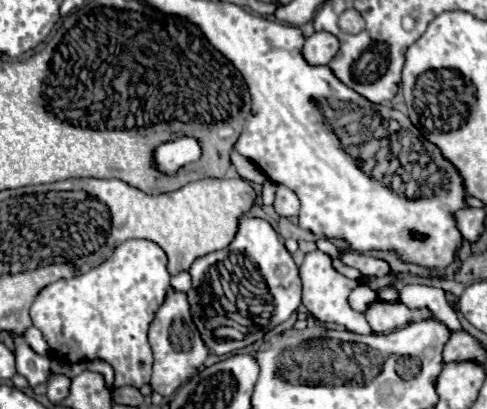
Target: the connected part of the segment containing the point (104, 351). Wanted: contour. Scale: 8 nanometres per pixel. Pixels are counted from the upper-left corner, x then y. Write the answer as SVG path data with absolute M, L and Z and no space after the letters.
M124 241L100 267L72 279L60 279L40 291L30 309L32 323L44 333L60 361L104 359L114 369L114 387L132 385L140 389L150 383L152 373L152 349L146 339L148 325L170 287L166 263L166 253L154 241Z

